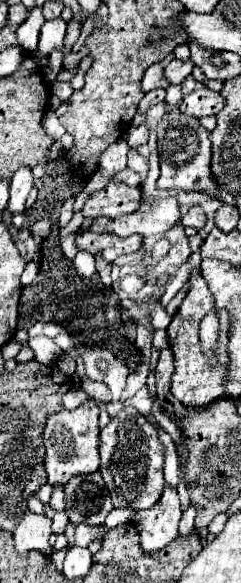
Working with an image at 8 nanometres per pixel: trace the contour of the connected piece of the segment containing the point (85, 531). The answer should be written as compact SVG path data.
M75 526L75 540L73 546L87 546L93 538L97 536L97 528L95 526Z

